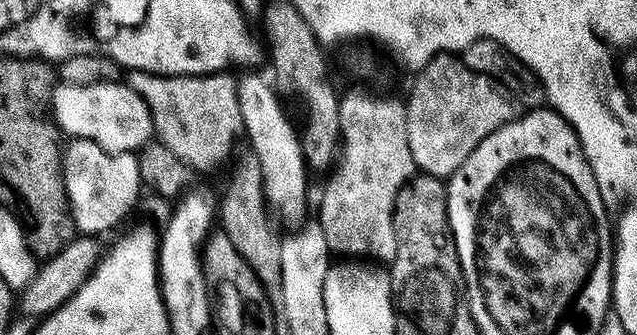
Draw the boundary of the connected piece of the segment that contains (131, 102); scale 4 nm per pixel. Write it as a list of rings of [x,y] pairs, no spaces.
[[[123,80],[84,86],[68,82],[56,85],[51,92],[49,114],[68,139],[88,138],[110,154],[138,152],[152,141],[155,133],[150,108]]]

